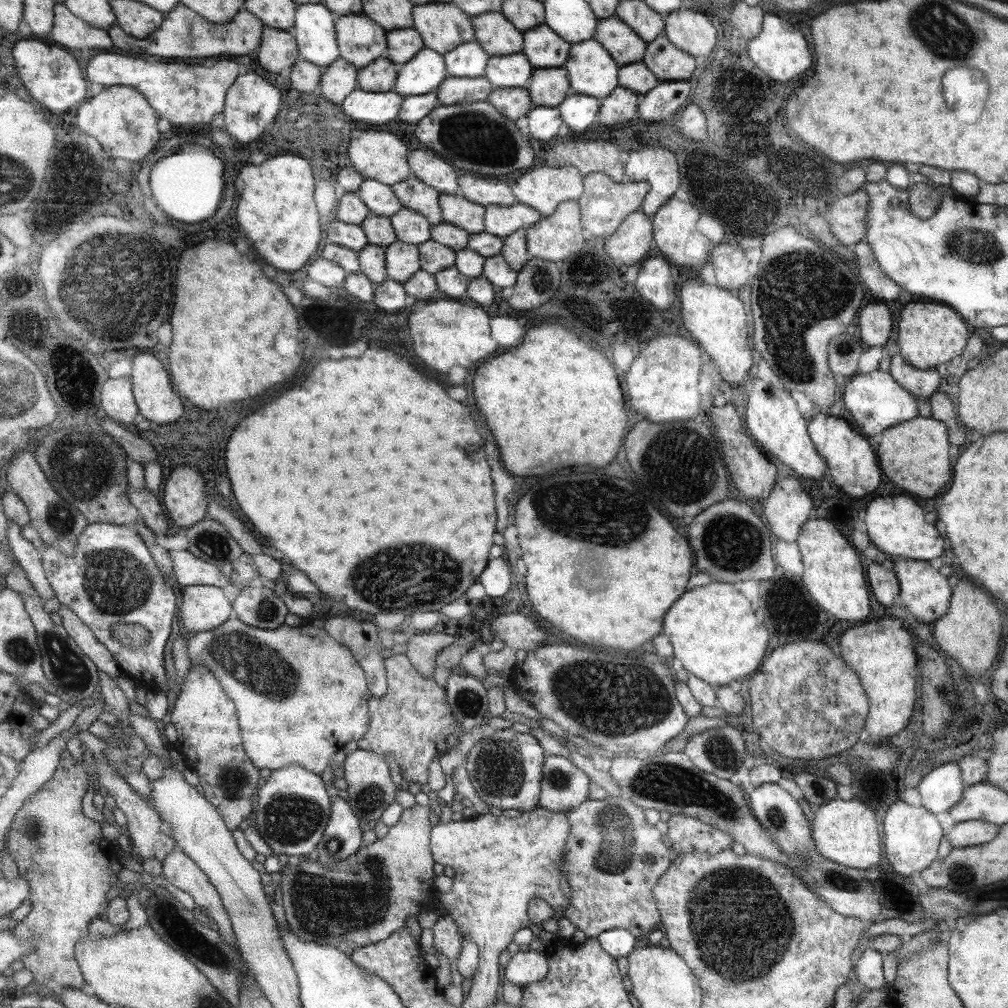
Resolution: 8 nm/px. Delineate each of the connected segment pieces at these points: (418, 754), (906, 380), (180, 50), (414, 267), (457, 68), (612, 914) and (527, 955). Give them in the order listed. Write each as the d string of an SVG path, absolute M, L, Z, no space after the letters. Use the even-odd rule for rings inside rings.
M392 655L383 660L386 672L387 691L385 695L369 701L370 728L357 748L375 752L379 756L393 754L402 778L410 782L425 783L428 766L433 758L439 759L450 748L459 744L462 724L449 712L445 704L446 692L437 686L433 678L423 678L411 667L404 655Z
M900 353L890 358L888 371L907 392L919 398L927 399L929 395L933 394L933 388L937 388L937 384L939 384L939 374L935 370L915 368L907 364Z
M180 3L173 12L167 13L163 28L146 39L134 37L118 24L113 25L108 31L115 46L129 54L151 54L151 56L163 56L163 58L211 58L211 56L223 56L223 54L235 54L235 56L251 54L251 50L259 46L259 38L262 38L261 28L263 24L258 17L245 9L239 11L235 20L229 21L229 24L213 24L213 21L203 18Z
M393 241L384 247L386 278L405 282L419 270L419 253L416 245Z
M475 40L460 44L442 56L449 76L459 78L483 77L490 58L482 45Z
M605 795L601 800L586 800L571 812L565 813L570 821L570 834L564 848L562 872L571 888L570 906L558 916L570 920L586 937L596 937L600 932L625 929L635 938L659 924L651 888L671 864L669 848L663 844L657 828L645 822L643 808L622 798Z
M529 950L517 951L511 957L507 967L504 968L505 980L516 985L525 985L539 982L546 978L549 970L548 958L543 953Z

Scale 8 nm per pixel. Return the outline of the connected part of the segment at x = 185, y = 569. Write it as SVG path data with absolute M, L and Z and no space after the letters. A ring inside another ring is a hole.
M171 550L170 553L174 560L175 577L182 588L197 585L225 588L231 587L234 582L231 576L221 572L219 566L200 559L190 550Z

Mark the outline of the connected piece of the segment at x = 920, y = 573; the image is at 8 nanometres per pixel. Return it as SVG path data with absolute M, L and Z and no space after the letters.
M900 559L889 564L898 580L898 595L910 612L913 622L923 624L925 628L932 625L934 621L941 619L949 609L951 591L945 576L941 576L937 570L933 570L928 562L917 562L917 560Z

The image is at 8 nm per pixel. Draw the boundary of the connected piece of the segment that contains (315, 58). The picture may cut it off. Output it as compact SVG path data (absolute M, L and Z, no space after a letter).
M298 5L290 32L297 40L299 58L320 68L333 63L338 45L334 24L333 14L326 5Z

